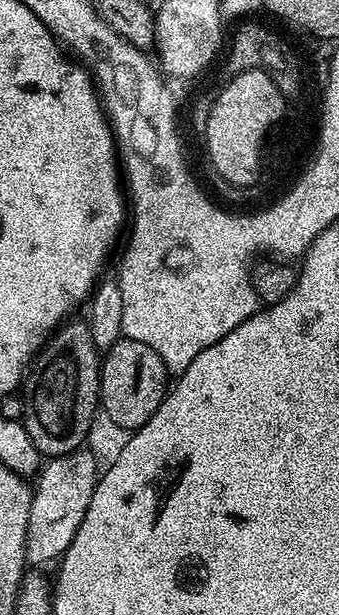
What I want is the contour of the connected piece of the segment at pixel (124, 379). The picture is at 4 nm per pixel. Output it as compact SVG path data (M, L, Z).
M122 337L105 350L100 361L100 409L112 417L120 427L139 429L160 407L168 392L168 367L152 347L136 339Z

